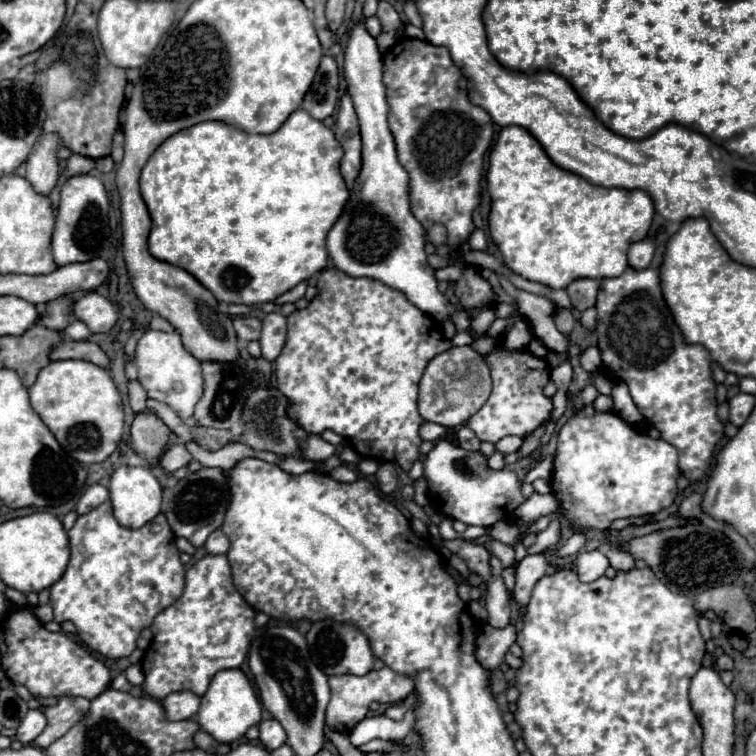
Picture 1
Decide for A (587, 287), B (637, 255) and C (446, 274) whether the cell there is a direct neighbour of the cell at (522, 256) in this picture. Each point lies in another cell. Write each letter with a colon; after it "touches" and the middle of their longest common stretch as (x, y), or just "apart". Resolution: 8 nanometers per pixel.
A: touches (581, 277)
B: touches (633, 243)
C: apart

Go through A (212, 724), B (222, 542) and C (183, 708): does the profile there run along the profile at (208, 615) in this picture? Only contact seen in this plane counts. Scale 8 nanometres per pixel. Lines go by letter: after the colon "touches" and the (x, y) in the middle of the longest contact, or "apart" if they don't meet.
A: touches (214, 676)
B: touches (215, 553)
C: touches (183, 689)

